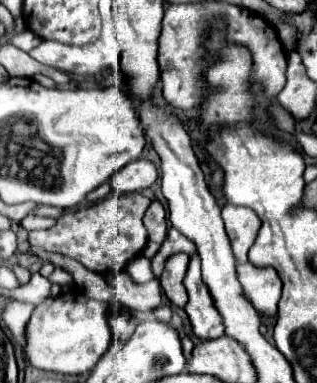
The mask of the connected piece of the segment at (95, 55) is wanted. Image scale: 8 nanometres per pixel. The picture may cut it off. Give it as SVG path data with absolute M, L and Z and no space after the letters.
M115 38L89 42L85 46L43 40L29 54L41 64L83 76L99 76L119 64L119 48Z

